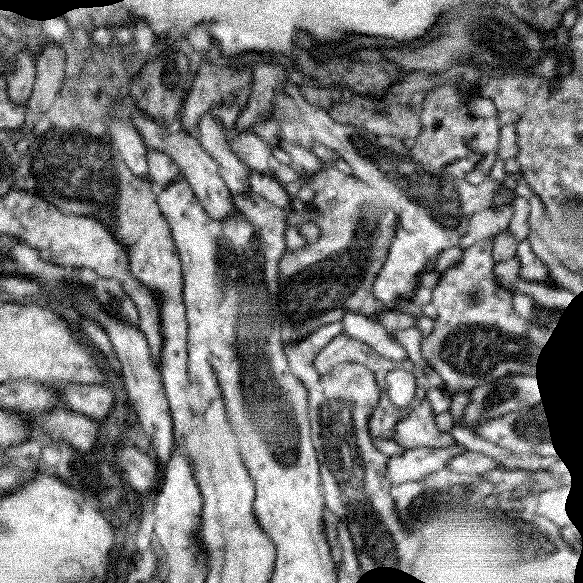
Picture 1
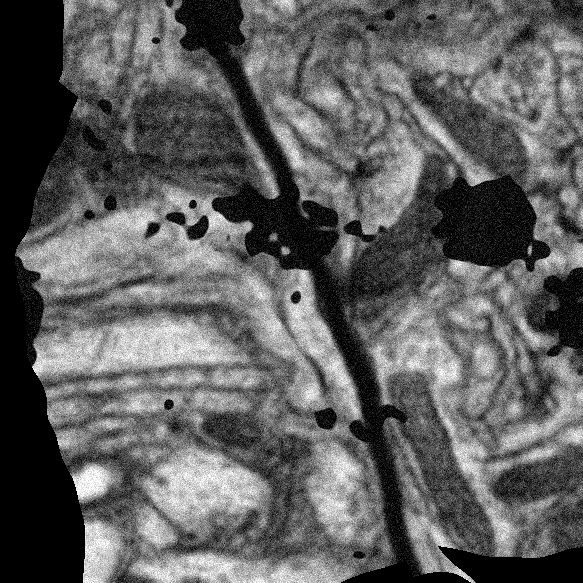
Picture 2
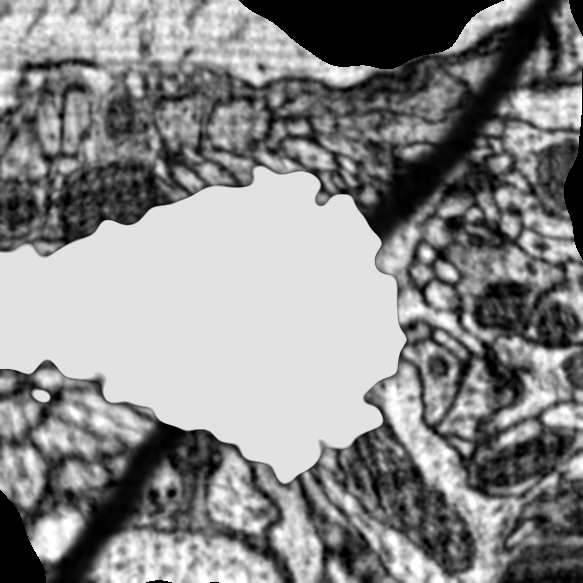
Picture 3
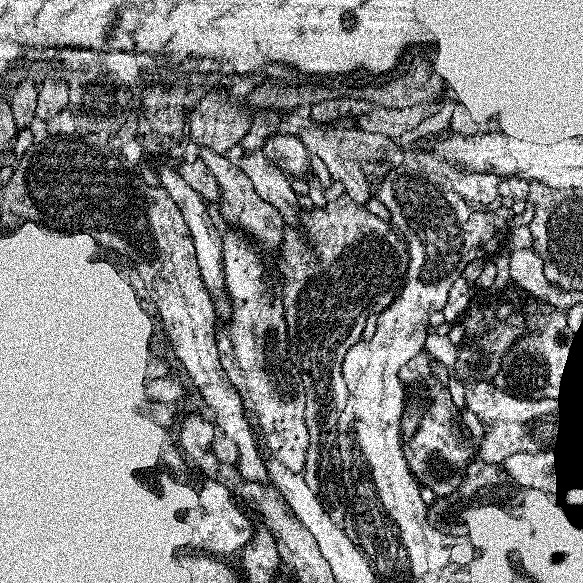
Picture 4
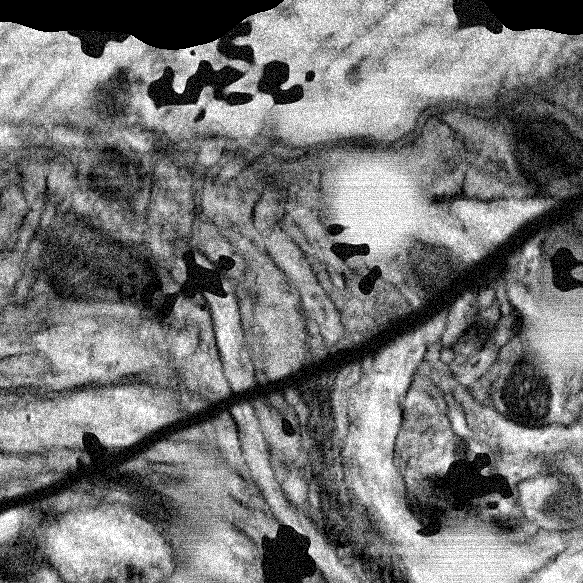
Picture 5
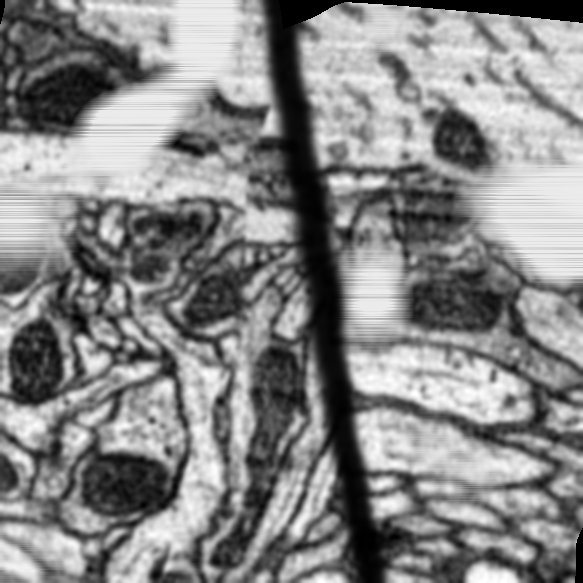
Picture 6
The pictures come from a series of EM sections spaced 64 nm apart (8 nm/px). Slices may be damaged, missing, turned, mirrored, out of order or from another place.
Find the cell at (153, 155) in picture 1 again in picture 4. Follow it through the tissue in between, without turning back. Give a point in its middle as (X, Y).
(200, 179)

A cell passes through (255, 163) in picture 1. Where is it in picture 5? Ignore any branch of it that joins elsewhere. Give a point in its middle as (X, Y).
(301, 225)

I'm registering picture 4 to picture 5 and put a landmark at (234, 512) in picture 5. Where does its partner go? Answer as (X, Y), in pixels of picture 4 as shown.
(231, 478)

